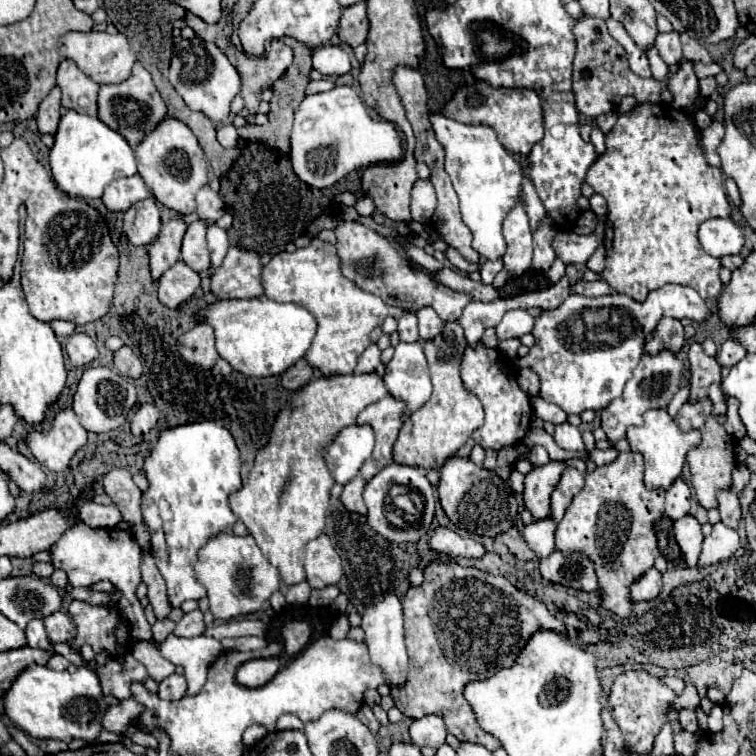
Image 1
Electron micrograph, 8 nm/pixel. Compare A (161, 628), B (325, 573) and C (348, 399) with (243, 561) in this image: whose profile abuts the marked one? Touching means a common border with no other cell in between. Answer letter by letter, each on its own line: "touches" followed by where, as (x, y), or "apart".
A: apart
B: apart
C: touches (266, 556)

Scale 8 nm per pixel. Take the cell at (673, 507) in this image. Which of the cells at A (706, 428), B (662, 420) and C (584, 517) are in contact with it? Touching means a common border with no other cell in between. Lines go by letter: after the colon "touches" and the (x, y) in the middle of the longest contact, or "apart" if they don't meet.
A: touches (691, 489)
B: touches (674, 481)
C: touches (663, 503)

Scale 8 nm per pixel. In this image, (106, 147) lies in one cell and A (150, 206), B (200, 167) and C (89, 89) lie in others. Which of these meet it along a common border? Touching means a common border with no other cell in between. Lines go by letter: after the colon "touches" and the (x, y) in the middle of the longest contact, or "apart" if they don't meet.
A: apart
B: touches (136, 159)
C: touches (83, 113)

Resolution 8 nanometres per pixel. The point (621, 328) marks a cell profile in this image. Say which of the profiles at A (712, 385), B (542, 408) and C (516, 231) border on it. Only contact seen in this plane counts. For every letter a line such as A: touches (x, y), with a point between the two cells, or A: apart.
A: apart
B: touches (554, 403)
C: apart

